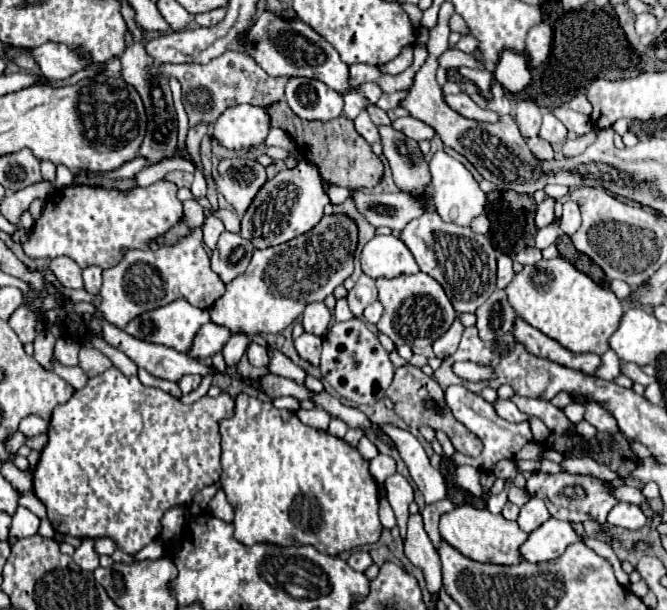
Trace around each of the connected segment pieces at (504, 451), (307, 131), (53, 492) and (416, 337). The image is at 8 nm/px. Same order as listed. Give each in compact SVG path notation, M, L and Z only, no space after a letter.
M452 385L452 387L446 387L446 403L448 407L452 409L454 417L464 423L484 445L482 453L478 457L468 457L468 455L455 452L454 457L450 459L450 467L452 465L472 465L480 471L490 471L494 467L496 461L500 459L512 459L516 451L520 451L526 443L532 443L534 437L532 437L532 429L530 429L530 421L522 421L522 423L508 423L504 419L500 419L496 413L494 413L494 407L482 399L478 393L472 393L468 391L466 387L462 385Z
M286 101L270 105L268 115L272 119L272 127L284 129L296 141L300 155L314 163L320 169L322 179L326 179L328 183L346 189L370 189L380 183L384 175L384 163L378 155L372 153L370 143L354 129L354 121L350 121L346 115L330 121L302 121L298 115L292 113Z
M110 367L108 371L104 371L98 377L88 379L84 389L78 389L70 401L58 405L52 413L50 419L50 427L48 427L48 445L44 447L44 451L40 453L40 461L38 467L34 469L34 495L46 505L48 509L48 519L52 523L52 527L62 533L62 535L72 535L72 537L110 537L116 541L116 545L124 551L134 555L136 551L140 551L144 545L148 545L152 539L156 539L156 535L160 533L160 517L164 515L166 509L170 507L184 507L186 503L192 501L192 497L208 487L214 485L220 479L220 435L218 435L218 421L232 415L232 397L222 393L218 397L202 397L192 405L184 405L180 399L160 391L160 389L150 389L144 387L140 383L138 377L126 377L122 375L116 367Z
M426 273L416 275L400 275L394 279L376 279L378 301L384 305L384 315L378 321L378 331L388 335L394 345L410 345L410 347L426 347L440 339L448 327L454 323L456 311L446 297L442 285Z

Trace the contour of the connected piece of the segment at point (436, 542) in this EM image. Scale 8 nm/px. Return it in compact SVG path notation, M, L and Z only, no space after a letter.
M446 497L446 499L442 499L442 501L436 501L436 503L430 503L430 505L426 505L424 507L424 511L422 511L422 517L424 517L424 529L426 529L426 533L428 533L428 537L430 537L430 541L432 541L432 545L436 547L436 549L440 549L440 533L438 533L438 521L440 521L440 515L442 513L446 513L446 511L452 511L454 509L454 505L452 505L452 501Z

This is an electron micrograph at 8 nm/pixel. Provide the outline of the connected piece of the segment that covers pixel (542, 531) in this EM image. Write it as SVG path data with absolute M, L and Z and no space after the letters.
M548 519L520 545L520 557L528 563L544 563L560 557L570 543L580 541L568 521Z

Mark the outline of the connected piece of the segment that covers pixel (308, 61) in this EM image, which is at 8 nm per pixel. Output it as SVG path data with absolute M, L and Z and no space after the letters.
M262 11L246 35L236 43L236 51L250 55L270 77L314 77L338 93L350 89L348 65L340 59L338 51L298 17L286 19L280 13Z

